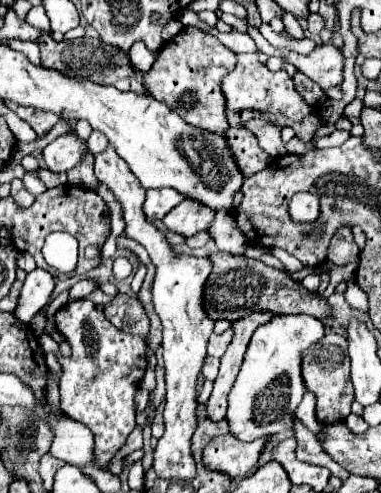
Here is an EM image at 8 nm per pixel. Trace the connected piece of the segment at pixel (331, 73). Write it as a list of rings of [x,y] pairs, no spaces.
[[[248,25],[247,33],[264,54],[284,57],[290,65],[298,65],[298,71],[312,77],[322,89],[328,89],[332,85],[342,83],[344,55],[340,49],[314,49],[308,55],[300,55],[300,53],[290,51],[287,48],[274,48],[255,27]]]

